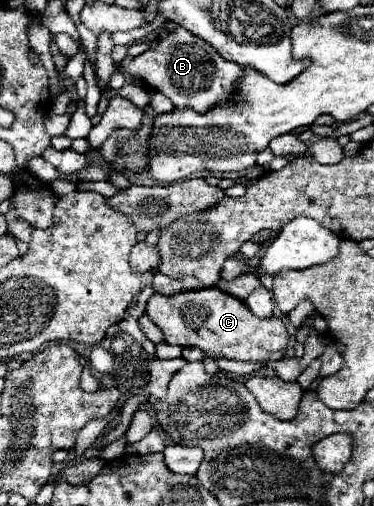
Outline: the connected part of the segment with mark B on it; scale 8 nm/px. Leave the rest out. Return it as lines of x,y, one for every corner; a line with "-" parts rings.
181,26
169,32
163,40
157,42
157,46
149,48
147,52
139,56
125,56
121,66
131,78
141,80
149,90
157,90
167,96
175,104
175,108
189,108
201,114
205,114
215,104
233,100
243,76
241,66
223,60
217,50
213,50
213,46
189,34

